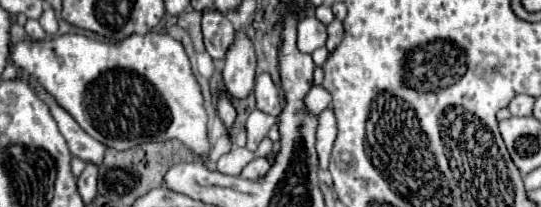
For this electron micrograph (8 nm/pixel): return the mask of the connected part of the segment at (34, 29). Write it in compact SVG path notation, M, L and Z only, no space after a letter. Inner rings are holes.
M29 19L29 21L27 21L25 31L27 31L27 35L29 35L31 39L35 39L35 41L41 41L41 39L45 39L45 37L47 37L47 33L41 29L39 21L33 21L33 19Z

